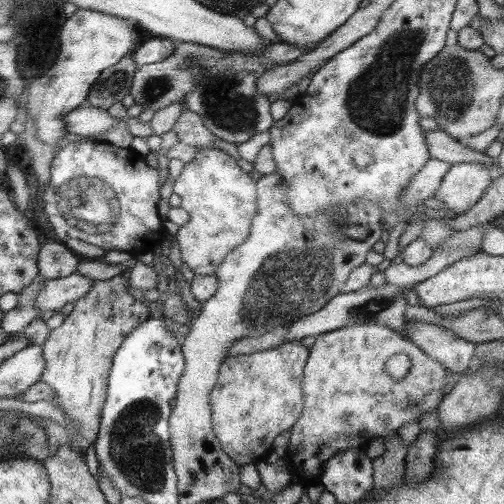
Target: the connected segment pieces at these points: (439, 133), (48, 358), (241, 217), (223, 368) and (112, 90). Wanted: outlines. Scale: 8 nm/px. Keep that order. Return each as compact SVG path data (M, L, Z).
M435 129L433 132L424 132L425 145L431 159L441 160L449 166L461 162L473 163L487 163L487 167L495 175L495 159L489 158L485 153L477 152L463 146L455 138L451 138L449 134L445 134L441 129Z
M125 273L107 280L92 280L89 290L75 302L63 323L50 332L41 346L44 370L38 381L45 382L53 390L53 399L48 402L69 418L67 425L76 425L72 426L74 430L70 430L70 426L66 429L72 441L70 449L82 457L98 434L112 357L121 342L150 318L147 306L129 296L124 288L126 285L129 286L129 280Z
M213 147L198 148L190 162L183 165L180 174L173 182L172 192L180 198L180 207L187 212L189 220L179 226L175 238L180 252L180 260L189 267L194 275L214 275L215 268L223 262L223 257L243 239L247 239L251 217L257 209L257 196L255 196L255 183L249 174L236 164L233 157L221 149Z
M287 341L271 349L229 357L220 365L216 383L209 391L211 429L223 452L238 466L262 460L272 450L274 438L290 430L299 418L303 410L301 380L308 353L309 349L299 341Z
M129 51L118 63L103 70L89 88L85 98L86 105L108 109L130 92L129 87L137 68L131 54L132 51Z

